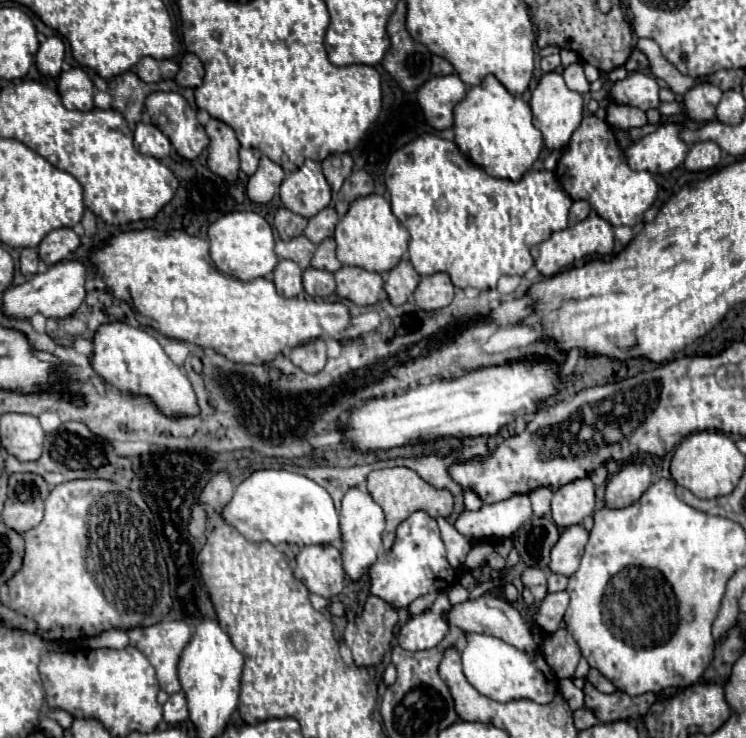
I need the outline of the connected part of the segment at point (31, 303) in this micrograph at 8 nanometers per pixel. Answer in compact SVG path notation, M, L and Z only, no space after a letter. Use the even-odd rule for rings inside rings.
M64 260L60 264L50 266L44 274L34 274L20 286L12 286L4 292L4 306L2 310L10 316L30 318L36 312L44 314L46 318L64 318L78 310L78 306L86 298L86 266L82 262Z

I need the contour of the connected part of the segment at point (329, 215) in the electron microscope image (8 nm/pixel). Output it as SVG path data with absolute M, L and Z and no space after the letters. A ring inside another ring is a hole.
M328 206L328 208L324 208L322 212L318 212L316 216L312 216L312 218L308 220L308 226L306 226L306 230L304 230L304 236L306 236L308 240L312 240L314 244L320 244L322 240L334 236L334 226L336 226L336 222L338 222L336 210L334 210L332 206Z

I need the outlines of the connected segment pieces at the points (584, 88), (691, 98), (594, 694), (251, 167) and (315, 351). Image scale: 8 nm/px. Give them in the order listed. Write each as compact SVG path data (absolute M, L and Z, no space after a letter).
M570 64L566 70L562 70L562 76L564 76L568 88L572 88L574 92L580 92L580 94L590 92L590 82L586 80L580 64Z
M698 84L690 92L684 94L684 104L688 108L690 118L696 124L706 124L714 118L716 106L722 98L722 90L712 84Z
M586 682L584 688L586 694L586 708L594 710L596 716L602 722L612 722L612 720L638 720L642 718L648 708L656 702L656 694L648 692L642 696L628 696L626 692L614 692L614 694L600 694L592 684Z
M248 148L248 150L240 150L240 170L246 172L248 176L252 176L256 172L256 166L258 166L258 160L260 160L260 152L254 150L254 148Z
M314 340L312 344L292 348L288 352L288 358L306 374L318 374L326 366L326 342Z

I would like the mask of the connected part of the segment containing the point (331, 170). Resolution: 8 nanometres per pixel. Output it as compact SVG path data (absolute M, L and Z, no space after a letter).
M330 154L322 162L322 168L324 168L324 176L326 176L332 192L336 194L340 190L342 182L352 172L352 158L350 158L350 154Z

